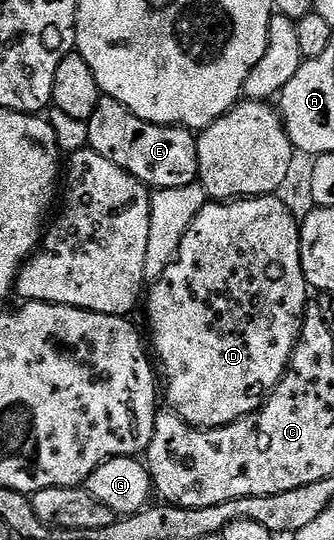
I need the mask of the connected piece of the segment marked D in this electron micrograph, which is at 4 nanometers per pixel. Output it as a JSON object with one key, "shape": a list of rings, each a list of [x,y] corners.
{"shape":[[[274,194],[258,195],[250,199],[205,202],[200,208],[198,217],[194,217],[194,221],[190,221],[190,229],[186,229],[186,233],[182,237],[182,245],[178,249],[176,258],[166,269],[166,273],[162,273],[162,277],[147,288],[148,331],[146,327],[146,335],[150,340],[155,362],[158,364],[159,374],[162,376],[162,395],[163,398],[164,395],[168,398],[167,406],[170,410],[178,417],[185,419],[192,427],[205,429],[225,427],[242,417],[259,411],[272,391],[280,384],[281,377],[288,369],[288,362],[300,336],[300,326],[304,323],[304,312],[310,303],[308,300],[310,288],[302,273],[300,223],[292,216],[291,209],[280,198],[279,194]]]}

